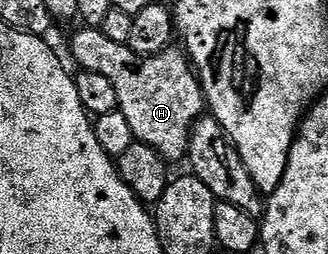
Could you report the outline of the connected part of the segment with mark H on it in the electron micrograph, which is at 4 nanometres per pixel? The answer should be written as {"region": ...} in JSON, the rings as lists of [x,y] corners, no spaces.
{"region":[[[80,28],[72,38],[72,58],[80,70],[98,72],[106,76],[110,84],[114,84],[114,92],[118,92],[119,109],[126,116],[138,142],[152,146],[169,164],[183,163],[187,159],[190,131],[205,113],[206,101],[200,79],[183,49],[169,48],[161,54],[155,54],[153,58],[144,58],[141,54],[134,53],[128,45],[114,44],[114,40],[106,40],[106,36],[98,28]]]}

